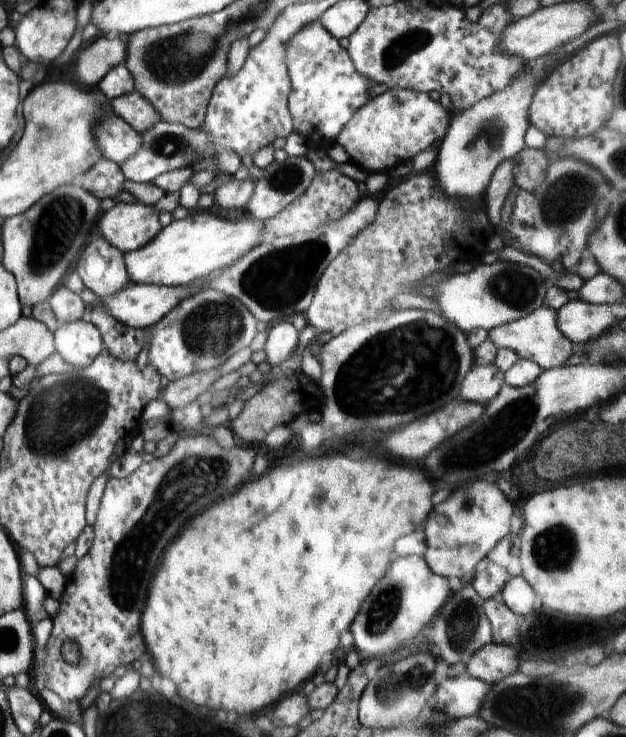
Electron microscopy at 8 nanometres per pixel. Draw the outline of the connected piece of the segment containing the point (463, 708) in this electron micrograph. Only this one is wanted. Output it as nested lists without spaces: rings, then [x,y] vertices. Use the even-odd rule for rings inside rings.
[[[467,674],[447,678],[437,686],[434,709],[450,718],[474,717],[478,715],[483,697],[491,689],[492,685]]]

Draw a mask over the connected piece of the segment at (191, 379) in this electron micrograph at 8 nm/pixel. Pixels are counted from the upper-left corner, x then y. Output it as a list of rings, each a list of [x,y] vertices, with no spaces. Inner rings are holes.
[[[218,369],[210,370],[210,372],[194,372],[190,376],[168,382],[160,392],[160,400],[171,411],[184,408],[184,406],[196,401],[196,398],[207,391],[220,377]]]

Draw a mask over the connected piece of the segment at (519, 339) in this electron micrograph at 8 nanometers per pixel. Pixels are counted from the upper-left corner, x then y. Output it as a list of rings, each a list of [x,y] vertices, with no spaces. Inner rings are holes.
[[[545,304],[533,310],[528,316],[518,320],[496,326],[488,331],[488,338],[496,348],[509,348],[518,354],[519,358],[531,360],[546,370],[549,368],[561,367],[572,356],[574,348],[572,343],[560,330],[558,330],[558,314]]]

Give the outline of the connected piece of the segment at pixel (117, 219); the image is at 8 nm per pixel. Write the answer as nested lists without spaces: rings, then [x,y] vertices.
[[[113,202],[100,218],[102,238],[123,252],[134,252],[152,242],[163,229],[158,216],[160,210],[141,203]]]

